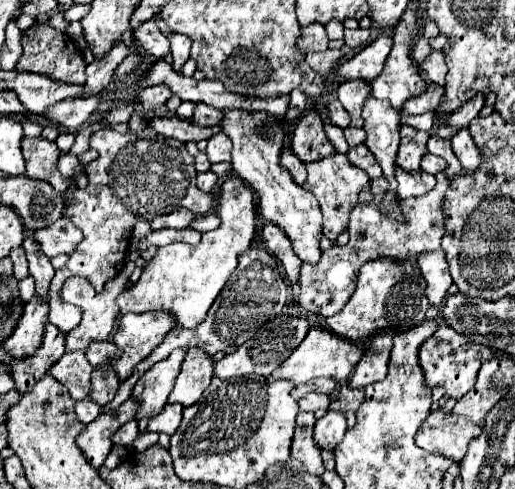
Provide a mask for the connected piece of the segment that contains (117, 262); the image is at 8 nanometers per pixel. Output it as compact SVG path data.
M148 127L138 133L100 129L90 137L90 149L96 149L98 157L86 167L88 187L70 191L72 203L66 209L66 217L84 231L84 239L70 253L70 261L56 271L48 293L50 323L62 329L62 333L72 331L80 323L80 309L58 297L58 291L68 277L86 277L94 289L100 291L108 279L122 271L126 263L124 259L128 257L126 247L136 221L152 221L174 209L188 209L200 217L214 211L216 203L212 193L204 193L196 187L194 159L182 141L170 141Z

